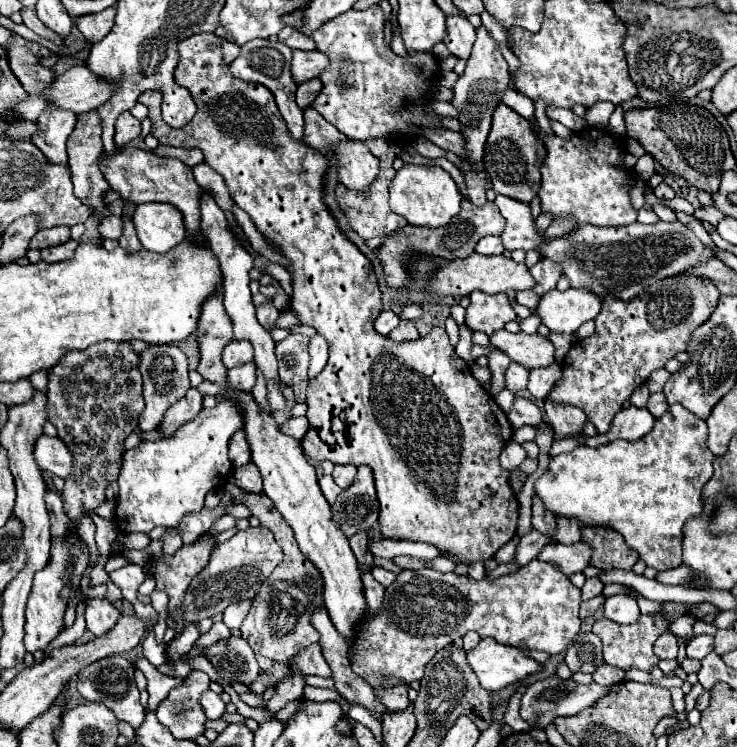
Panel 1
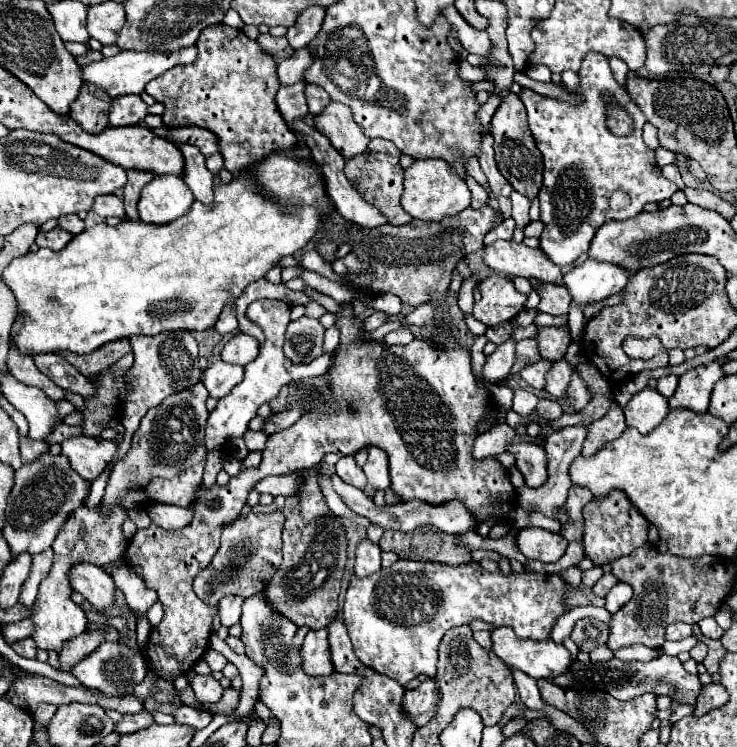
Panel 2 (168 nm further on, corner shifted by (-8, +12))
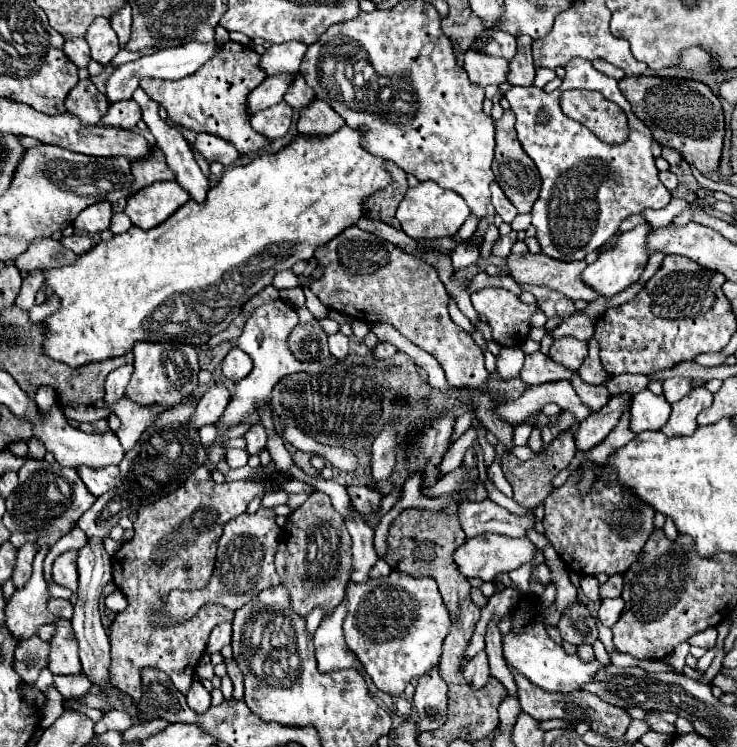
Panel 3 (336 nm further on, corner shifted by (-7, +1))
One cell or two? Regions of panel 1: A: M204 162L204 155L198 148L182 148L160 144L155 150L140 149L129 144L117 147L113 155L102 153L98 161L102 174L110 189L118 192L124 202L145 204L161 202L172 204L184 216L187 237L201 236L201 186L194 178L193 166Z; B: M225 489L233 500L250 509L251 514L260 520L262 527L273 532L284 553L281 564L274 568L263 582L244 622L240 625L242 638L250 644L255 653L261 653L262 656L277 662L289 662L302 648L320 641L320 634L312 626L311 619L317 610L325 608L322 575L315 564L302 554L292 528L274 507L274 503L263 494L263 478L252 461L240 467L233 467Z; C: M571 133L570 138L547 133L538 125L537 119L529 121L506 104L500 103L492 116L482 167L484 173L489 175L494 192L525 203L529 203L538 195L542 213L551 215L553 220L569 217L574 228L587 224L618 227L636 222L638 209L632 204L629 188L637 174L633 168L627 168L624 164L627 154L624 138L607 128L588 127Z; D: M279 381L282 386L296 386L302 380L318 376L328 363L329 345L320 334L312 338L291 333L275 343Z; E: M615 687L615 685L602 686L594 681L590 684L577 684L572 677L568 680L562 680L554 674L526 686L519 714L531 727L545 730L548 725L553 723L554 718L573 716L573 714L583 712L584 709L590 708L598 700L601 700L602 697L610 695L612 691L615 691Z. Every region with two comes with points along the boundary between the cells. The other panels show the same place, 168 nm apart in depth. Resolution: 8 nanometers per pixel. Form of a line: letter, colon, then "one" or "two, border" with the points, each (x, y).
A: two, border (153, 151), (155, 155), (179, 159), (191, 168)
B: two, border (228, 482), (234, 483), (250, 492), (262, 493)
C: two, border (529, 121), (530, 128), (545, 150), (545, 155), (539, 168), (540, 181), (537, 194)
D: two, border (311, 338), (308, 342), (309, 360), (307, 377)
E: one

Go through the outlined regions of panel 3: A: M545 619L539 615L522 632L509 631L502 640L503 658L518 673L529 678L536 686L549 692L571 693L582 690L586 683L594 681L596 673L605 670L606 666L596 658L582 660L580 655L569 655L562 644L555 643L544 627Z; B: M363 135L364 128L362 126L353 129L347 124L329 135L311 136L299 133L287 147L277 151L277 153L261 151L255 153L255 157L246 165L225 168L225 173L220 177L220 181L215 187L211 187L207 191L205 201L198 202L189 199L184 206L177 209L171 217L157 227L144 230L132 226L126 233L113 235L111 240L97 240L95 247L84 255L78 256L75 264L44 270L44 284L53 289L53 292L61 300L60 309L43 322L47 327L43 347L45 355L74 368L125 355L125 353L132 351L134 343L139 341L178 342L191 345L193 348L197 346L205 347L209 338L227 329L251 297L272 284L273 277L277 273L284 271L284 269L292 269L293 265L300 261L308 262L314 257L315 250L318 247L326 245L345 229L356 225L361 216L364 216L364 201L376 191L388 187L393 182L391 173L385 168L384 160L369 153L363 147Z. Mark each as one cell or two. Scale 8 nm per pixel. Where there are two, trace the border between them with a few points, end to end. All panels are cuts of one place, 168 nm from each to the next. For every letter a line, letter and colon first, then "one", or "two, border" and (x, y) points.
A: one
B: one

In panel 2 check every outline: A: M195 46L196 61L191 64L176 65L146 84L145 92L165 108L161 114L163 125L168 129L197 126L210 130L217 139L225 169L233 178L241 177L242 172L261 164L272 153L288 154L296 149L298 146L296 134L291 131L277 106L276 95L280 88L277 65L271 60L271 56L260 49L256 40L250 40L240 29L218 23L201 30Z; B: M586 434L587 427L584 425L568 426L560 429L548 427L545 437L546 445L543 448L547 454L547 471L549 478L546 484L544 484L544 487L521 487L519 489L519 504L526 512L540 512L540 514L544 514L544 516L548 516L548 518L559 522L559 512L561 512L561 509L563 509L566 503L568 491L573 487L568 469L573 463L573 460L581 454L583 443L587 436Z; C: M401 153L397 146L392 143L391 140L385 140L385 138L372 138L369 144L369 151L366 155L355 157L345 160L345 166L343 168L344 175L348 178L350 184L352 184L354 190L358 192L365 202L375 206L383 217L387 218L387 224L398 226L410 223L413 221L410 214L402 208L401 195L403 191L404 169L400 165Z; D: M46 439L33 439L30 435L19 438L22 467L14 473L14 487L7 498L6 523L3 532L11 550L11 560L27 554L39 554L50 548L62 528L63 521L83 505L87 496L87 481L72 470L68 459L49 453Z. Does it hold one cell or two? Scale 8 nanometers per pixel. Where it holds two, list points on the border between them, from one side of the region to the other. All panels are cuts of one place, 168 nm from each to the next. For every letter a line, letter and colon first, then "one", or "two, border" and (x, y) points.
A: one
B: one
C: one
D: two, border (48, 453), (34, 463), (30, 463), (27, 466), (22, 465)

